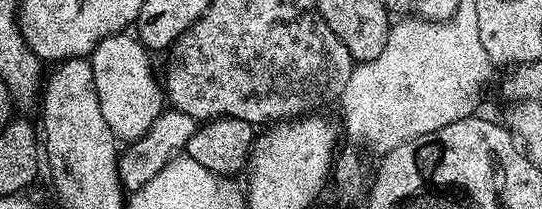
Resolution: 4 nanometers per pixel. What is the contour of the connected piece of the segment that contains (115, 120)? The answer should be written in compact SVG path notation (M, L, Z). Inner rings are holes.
M122 32L107 36L93 49L91 61L95 72L95 92L99 92L99 108L103 108L103 120L107 120L107 128L122 143L128 144L141 138L155 124L155 120L163 113L163 86L153 75L153 66L149 63L150 51L144 49L132 33Z

